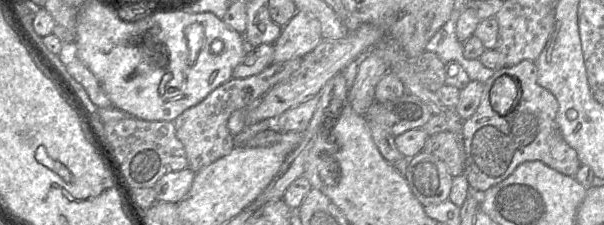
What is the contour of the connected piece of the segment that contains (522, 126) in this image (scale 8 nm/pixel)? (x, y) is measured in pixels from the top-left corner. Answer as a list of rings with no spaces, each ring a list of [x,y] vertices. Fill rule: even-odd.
[[[525,59],[513,66],[496,69],[484,83],[481,101],[472,116],[463,121],[461,143],[464,151],[464,173],[468,184],[479,194],[502,182],[525,161],[541,161],[569,176],[575,176],[581,166],[576,151],[568,145],[558,127],[558,101],[537,81],[535,61]],[[507,74],[518,81],[520,99],[506,115],[500,115],[490,104],[490,89],[494,81]]]

